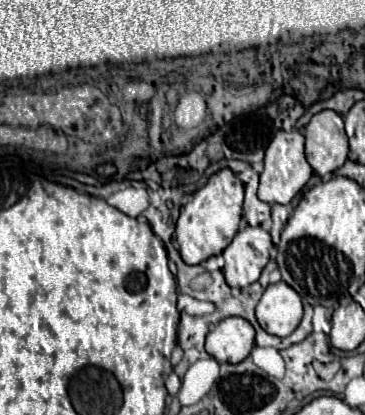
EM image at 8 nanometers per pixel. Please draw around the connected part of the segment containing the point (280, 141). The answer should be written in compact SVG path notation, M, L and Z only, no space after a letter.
M299 130L277 132L265 150L265 170L259 177L258 198L267 204L289 204L311 178L313 168L305 160L305 138Z

